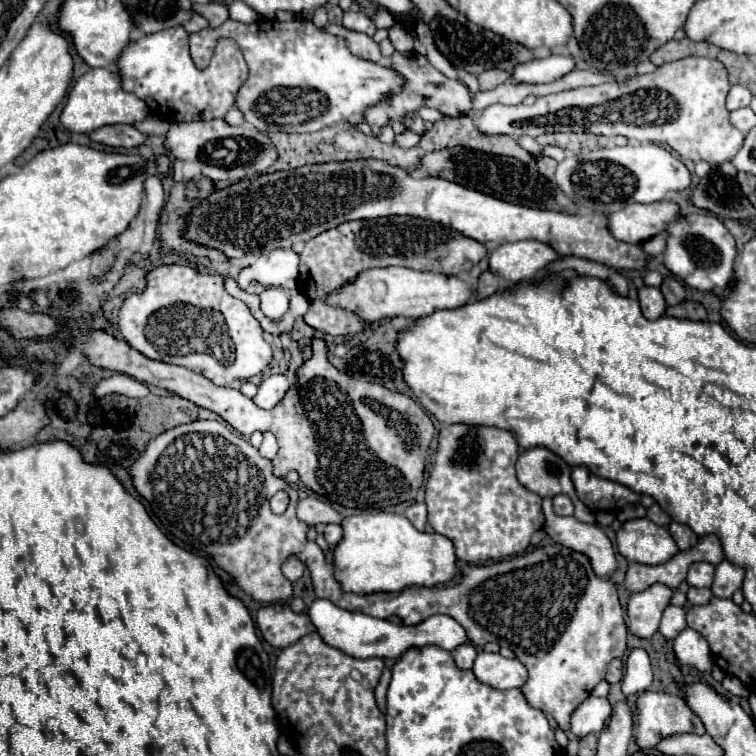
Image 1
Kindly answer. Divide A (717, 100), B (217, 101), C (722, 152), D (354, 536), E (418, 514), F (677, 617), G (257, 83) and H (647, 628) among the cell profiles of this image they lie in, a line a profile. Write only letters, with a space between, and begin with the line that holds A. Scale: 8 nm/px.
A C
B
D
E
F
G
H

